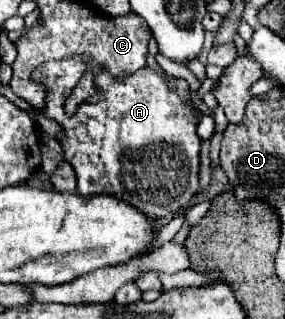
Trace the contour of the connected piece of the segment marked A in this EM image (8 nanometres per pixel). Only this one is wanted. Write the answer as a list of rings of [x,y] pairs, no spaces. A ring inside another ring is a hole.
[[[75,54],[41,64],[31,74],[47,92],[41,112],[63,128],[63,136],[57,142],[63,148],[65,162],[75,170],[77,192],[83,196],[111,192],[153,218],[171,216],[199,188],[199,112],[167,86],[167,74],[145,66],[127,80],[115,80],[101,70],[95,76],[97,94],[85,100],[75,114],[67,114],[63,110],[65,98],[85,70],[85,60]]]

